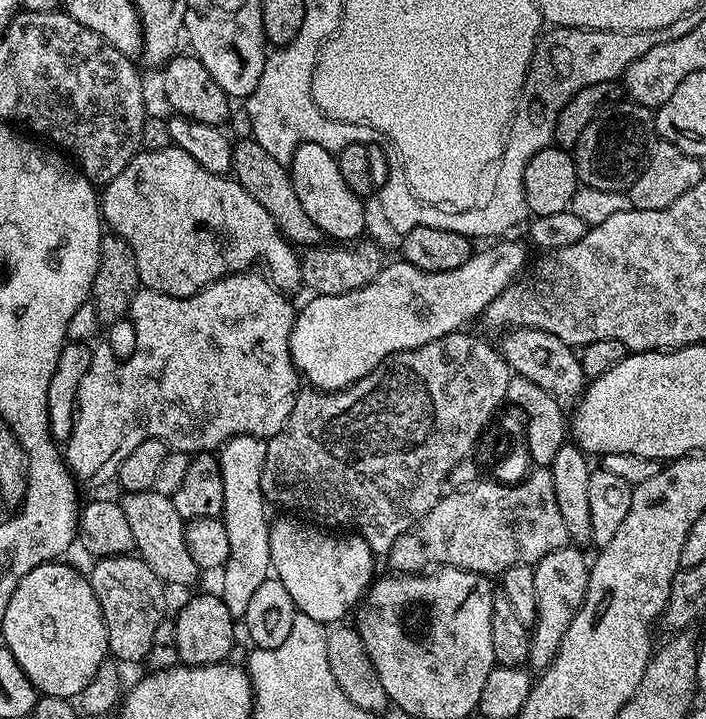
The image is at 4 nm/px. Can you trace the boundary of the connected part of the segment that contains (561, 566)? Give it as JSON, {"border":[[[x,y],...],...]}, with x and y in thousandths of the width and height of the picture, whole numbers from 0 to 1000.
{"border":[[[816,759],[788,762],[775,768],[761,779],[756,786],[756,832],[759,833],[759,865],[752,869],[751,904],[748,905],[748,924],[755,930],[769,932],[778,929],[788,912],[790,898],[796,893],[796,882],[807,876],[807,865],[813,865],[813,854],[824,843],[830,832],[830,821],[836,809],[834,775],[827,775]]]}

